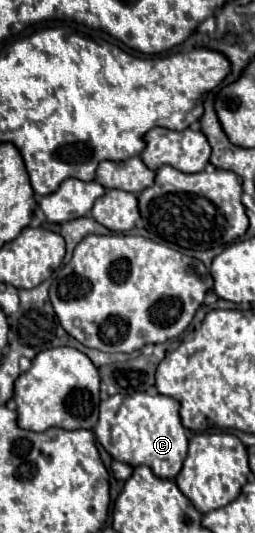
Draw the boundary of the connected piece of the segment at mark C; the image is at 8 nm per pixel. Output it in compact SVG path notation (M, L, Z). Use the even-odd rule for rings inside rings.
M112 395L100 403L100 419L94 427L94 435L116 461L132 467L148 465L156 477L174 479L182 469L188 447L178 409L178 401L166 395Z

